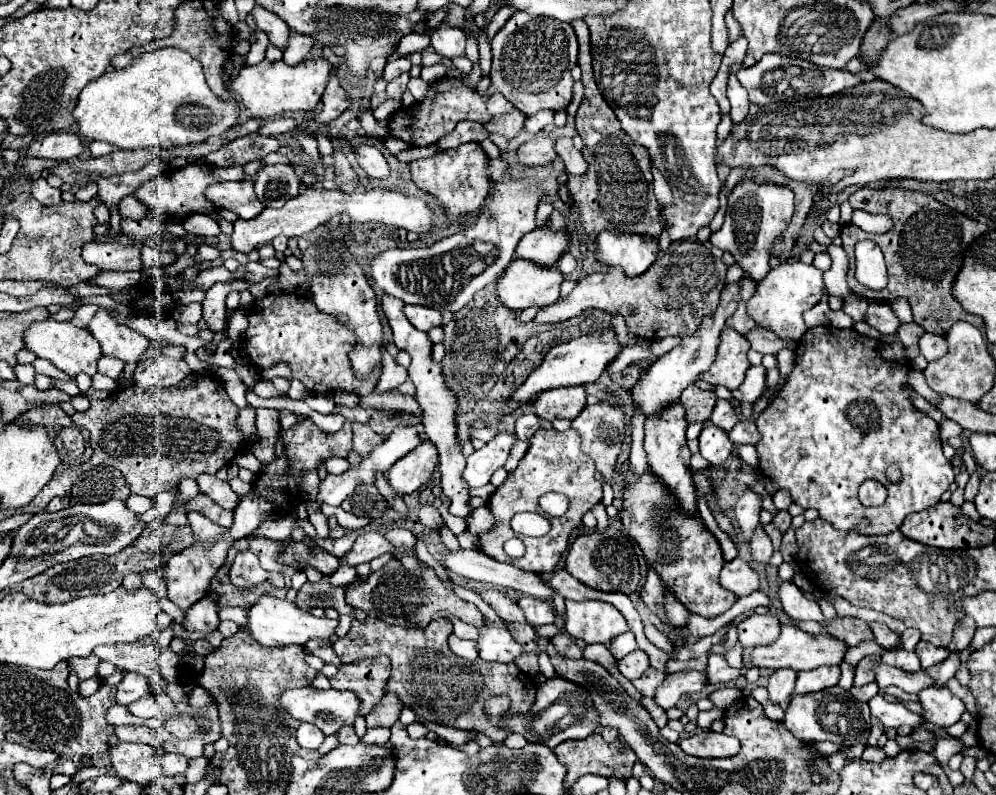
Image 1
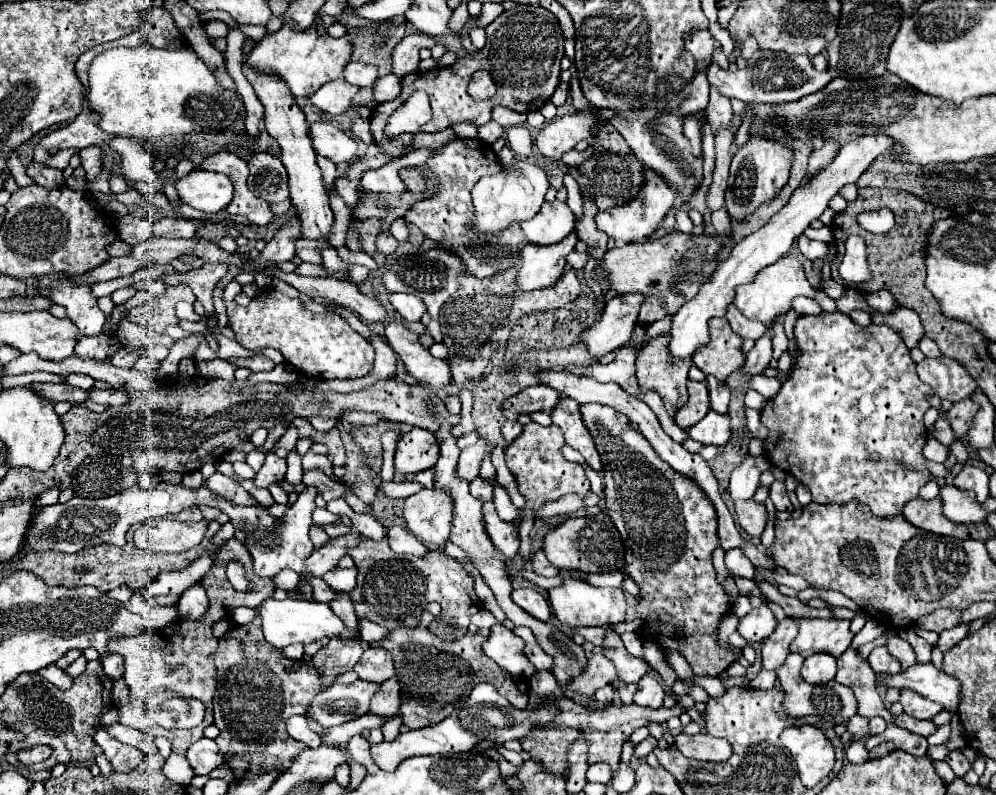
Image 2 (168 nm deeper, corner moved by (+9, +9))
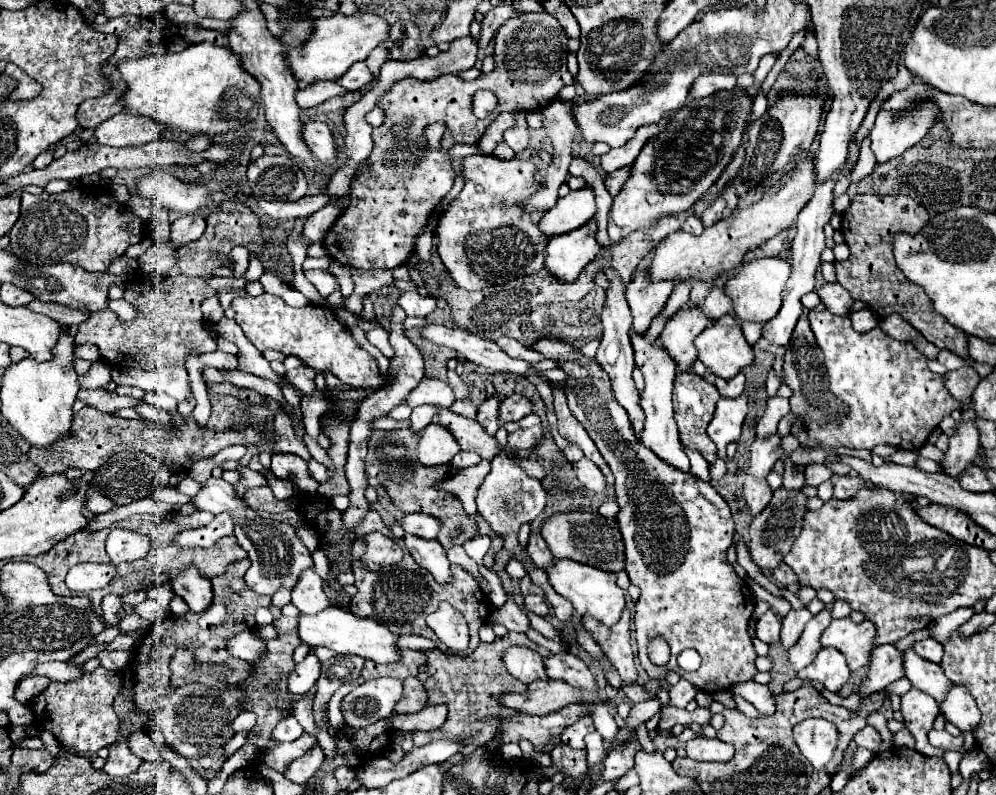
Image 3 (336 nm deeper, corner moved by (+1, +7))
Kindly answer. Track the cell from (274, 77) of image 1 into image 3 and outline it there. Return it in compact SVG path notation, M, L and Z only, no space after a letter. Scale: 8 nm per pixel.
M333 14L331 18L315 18L311 36L299 44L287 48L287 58L295 70L295 80L303 86L315 84L319 80L339 80L355 62L365 60L371 50L387 38L389 24L375 14Z

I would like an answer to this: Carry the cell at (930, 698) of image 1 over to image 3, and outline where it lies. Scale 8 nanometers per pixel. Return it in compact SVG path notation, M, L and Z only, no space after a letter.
M911 688L901 696L901 714L905 718L905 726L917 740L915 748L925 756L943 756L943 750L937 750L927 742L927 732L933 728L933 722L939 714L935 698L919 692L917 688Z

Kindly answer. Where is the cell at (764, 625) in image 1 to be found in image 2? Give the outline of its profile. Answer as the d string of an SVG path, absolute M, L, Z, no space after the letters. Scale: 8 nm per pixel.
M767 606L755 608L751 610L747 616L743 616L739 620L737 632L747 640L747 642L763 642L765 638L769 638L773 634L777 626L777 620L773 616L773 612Z

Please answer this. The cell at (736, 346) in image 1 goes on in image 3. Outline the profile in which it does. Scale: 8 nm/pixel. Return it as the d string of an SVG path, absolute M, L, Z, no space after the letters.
M723 316L707 326L695 346L705 368L719 378L733 378L753 362L753 348L743 338L741 326L733 316Z

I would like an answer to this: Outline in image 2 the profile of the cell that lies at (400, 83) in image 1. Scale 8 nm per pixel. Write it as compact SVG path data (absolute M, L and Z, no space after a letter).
M409 34L403 38L403 42L393 52L393 74L405 76L411 74L411 70L419 68L419 50L421 48L433 48L437 44L435 38L427 34Z

